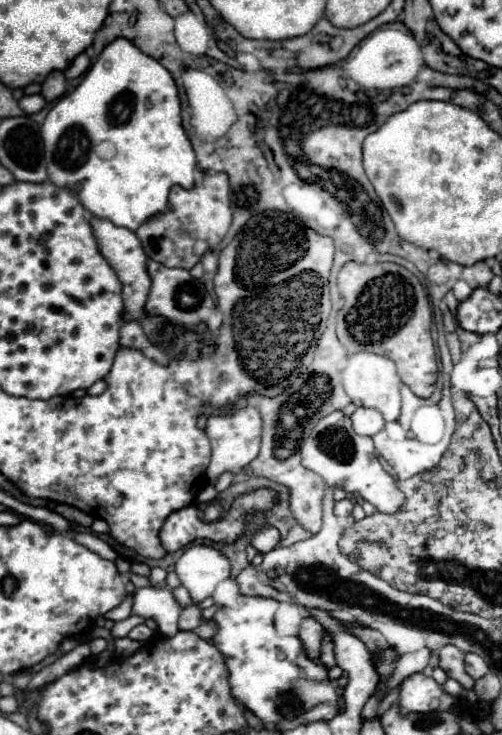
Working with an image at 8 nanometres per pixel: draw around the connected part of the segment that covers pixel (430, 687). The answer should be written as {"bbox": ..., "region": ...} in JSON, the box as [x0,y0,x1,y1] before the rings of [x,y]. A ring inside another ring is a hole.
{"bbox":[399,673,457,715],"region":[[[415,673],[405,677],[399,683],[399,711],[401,715],[409,713],[431,713],[447,711],[457,705],[457,699],[447,695],[431,675]]]}

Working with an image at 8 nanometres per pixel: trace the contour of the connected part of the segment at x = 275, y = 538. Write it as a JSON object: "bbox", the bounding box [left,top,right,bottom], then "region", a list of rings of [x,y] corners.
{"bbox":[251,529,279,553],"region":[[[261,529],[253,535],[251,545],[259,551],[259,553],[267,553],[267,549],[273,549],[275,545],[279,545],[279,531],[277,529]]]}

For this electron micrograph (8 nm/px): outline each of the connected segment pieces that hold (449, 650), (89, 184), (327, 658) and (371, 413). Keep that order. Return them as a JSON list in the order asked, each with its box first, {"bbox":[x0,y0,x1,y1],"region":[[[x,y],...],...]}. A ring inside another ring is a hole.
[{"bbox":[439,645,475,689],"region":[[[445,645],[441,651],[439,651],[439,667],[455,681],[459,681],[465,689],[473,689],[475,685],[475,679],[471,679],[465,671],[465,653],[455,649],[455,645]]]},{"bbox":[41,39,195,231],"region":[[[115,39],[107,45],[85,73],[83,81],[51,107],[41,125],[41,137],[45,143],[49,181],[75,193],[91,215],[109,219],[117,227],[127,227],[129,231],[137,231],[143,223],[167,209],[167,197],[173,185],[183,189],[195,185],[195,153],[181,127],[181,105],[175,81],[163,65],[135,49],[127,39]],[[103,141],[115,147],[111,159],[101,159],[95,151]]]},{"bbox":[321,635,335,667],"region":[[[325,635],[325,639],[323,639],[321,661],[325,663],[325,667],[333,667],[335,665],[335,659],[333,659],[333,643],[331,643],[331,637],[329,635]]]},{"bbox":[351,407,385,435],"region":[[[357,407],[357,411],[351,415],[353,429],[359,435],[375,435],[385,427],[383,415],[373,407]]]}]

